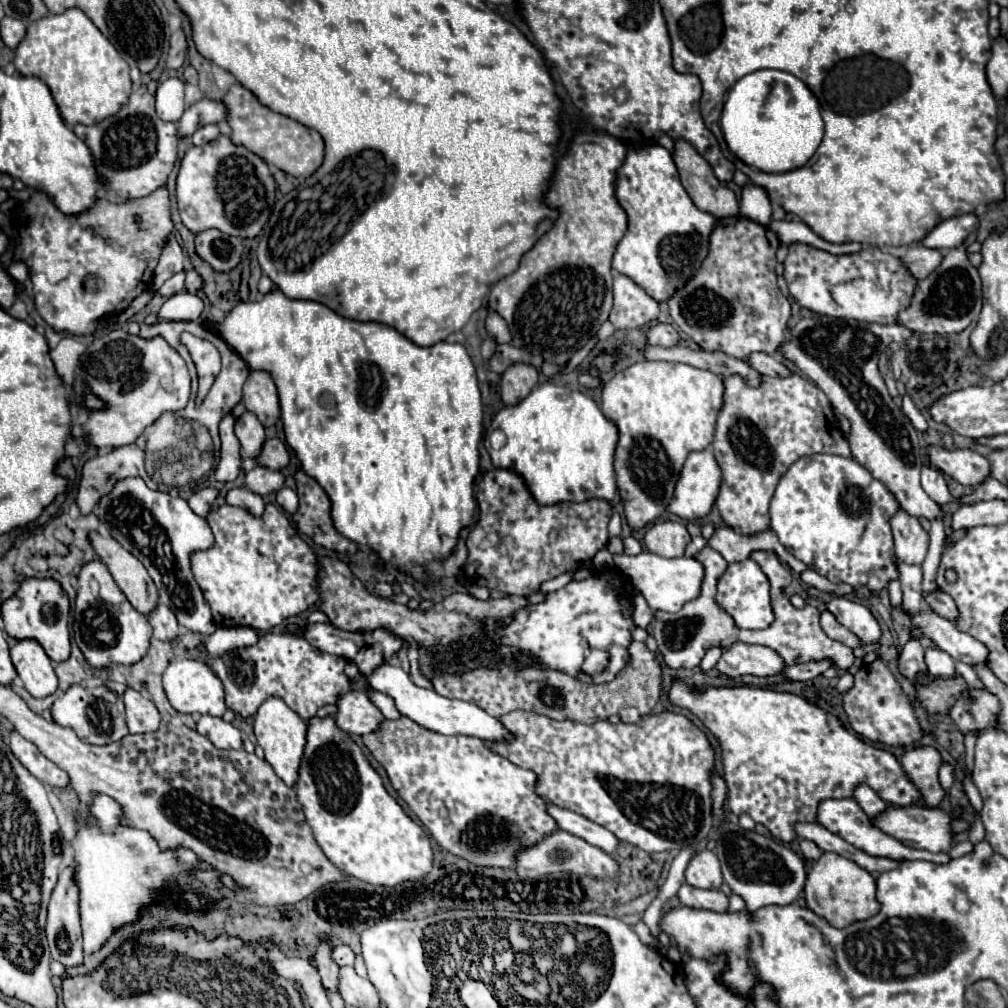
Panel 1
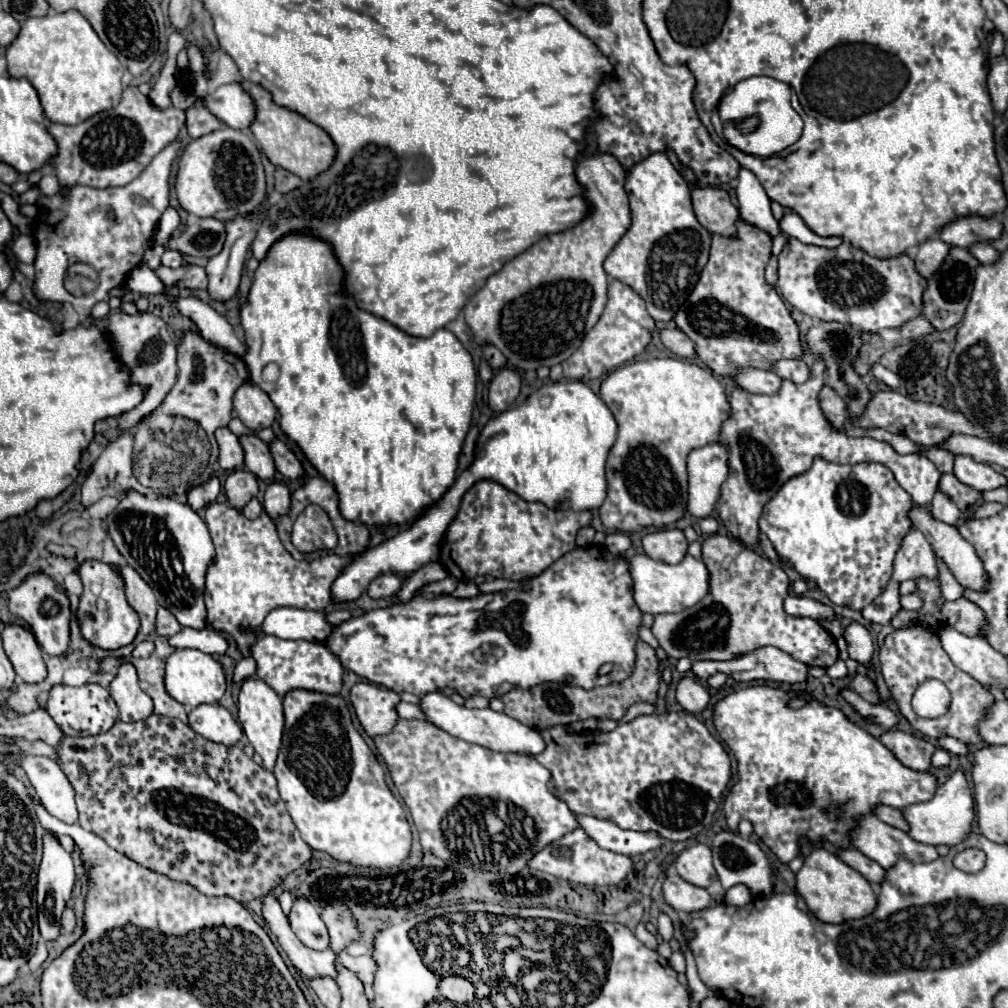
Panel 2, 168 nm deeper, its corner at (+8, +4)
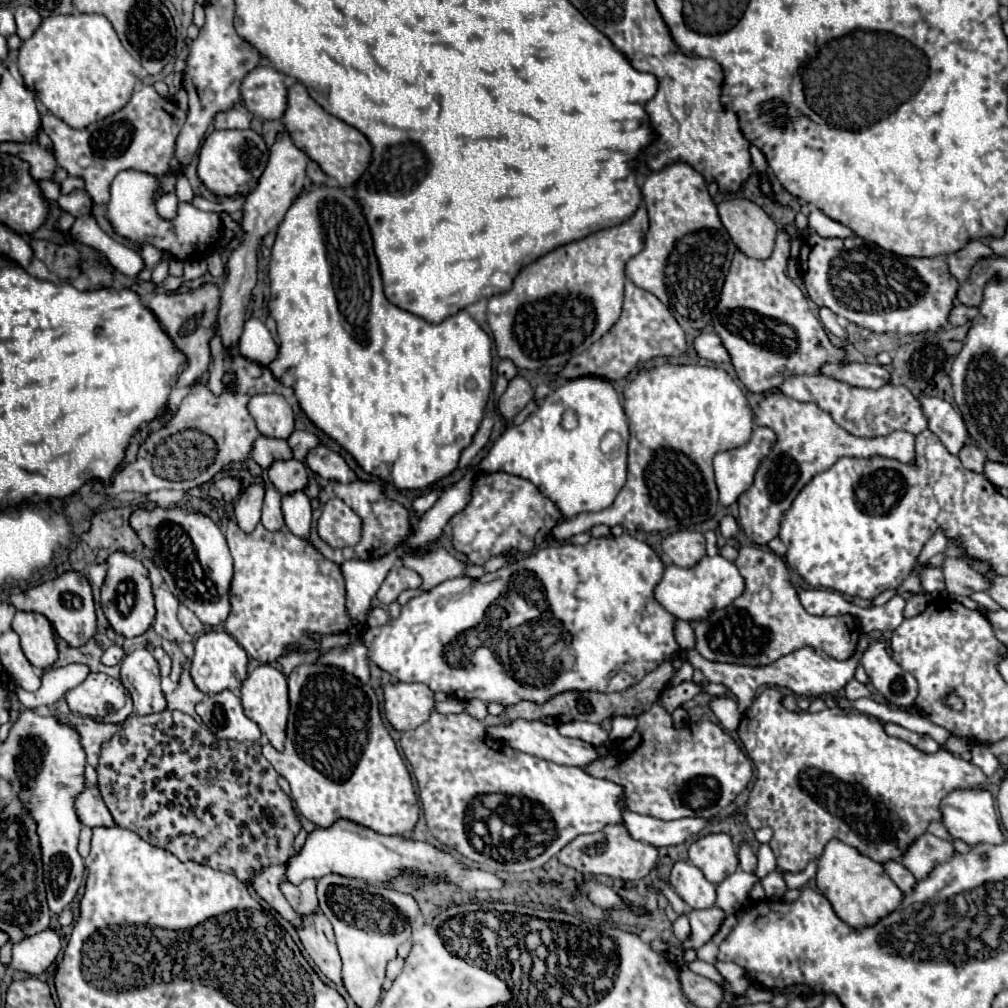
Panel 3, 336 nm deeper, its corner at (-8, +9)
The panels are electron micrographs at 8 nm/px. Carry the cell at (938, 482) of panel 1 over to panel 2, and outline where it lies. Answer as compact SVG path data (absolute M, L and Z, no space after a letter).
M824 359L814 361L812 377L806 383L796 385L792 381L784 381L778 395L772 395L772 397L770 395L752 395L744 389L734 389L734 393L730 395L730 405L732 405L730 419L722 425L722 435L720 435L720 439L730 449L730 461L728 461L730 475L728 475L728 481L722 485L722 495L720 495L718 503L720 503L720 517L726 525L726 529L730 531L730 535L748 547L758 545L758 535L760 535L758 519L760 519L764 505L772 499L772 495L776 495L780 485L784 485L790 477L796 477L796 475L808 471L808 467L812 465L812 461L816 457L822 457L832 463L862 463L862 461L882 463L894 473L900 487L904 487L918 505L930 503L936 493L940 471L934 467L934 463L928 457L898 455L884 441L876 441L872 437L850 437L850 435L834 429L826 421L826 417L822 415L820 405L818 405L818 391L822 389L822 385L824 385Z

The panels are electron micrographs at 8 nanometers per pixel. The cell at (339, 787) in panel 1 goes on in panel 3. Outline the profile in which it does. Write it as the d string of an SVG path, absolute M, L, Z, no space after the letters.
M302 664L302 666L294 668L294 672L290 674L288 690L290 690L290 718L288 718L288 730L286 730L286 746L284 746L282 752L276 752L270 744L266 744L266 746L262 746L262 754L274 766L274 770L278 774L282 774L290 782L292 798L294 798L300 814L306 820L310 820L314 826L318 826L318 828L330 828L332 824L336 824L338 820L344 818L344 820L350 820L350 822L360 824L360 826L366 826L366 828L370 828L370 830L374 830L378 834L384 834L384 836L406 836L408 832L412 832L416 828L416 824L418 824L418 814L420 814L418 800L416 800L416 794L414 794L412 780L410 780L410 774L406 770L406 764L404 764L402 756L398 754L398 748L396 748L394 740L390 738L390 734L386 732L386 728L382 724L380 702L378 702L374 690L370 688L370 684L364 684L358 678L352 678L350 674L344 674L342 670L336 670L334 666Z

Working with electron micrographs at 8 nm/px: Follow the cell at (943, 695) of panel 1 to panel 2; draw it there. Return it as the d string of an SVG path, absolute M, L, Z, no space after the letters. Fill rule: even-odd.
M914 623L912 627L904 627L904 629L894 629L890 635L886 635L884 645L880 647L878 659L880 659L880 669L882 669L882 675L884 675L884 681L890 687L892 699L898 703L898 709L900 709L902 717L916 731L920 731L928 737L948 735L948 737L954 737L954 739L958 739L962 743L968 743L968 745L982 745L984 743L980 739L980 733L976 731L976 723L980 723L980 719L984 719L984 711L988 711L988 707L992 707L994 695L984 685L976 683L976 679L972 679L968 673L960 671L948 659L946 651L942 649L938 633L930 631L928 627L924 627L920 623ZM928 679L942 681L952 693L950 709L940 719L922 719L910 707L912 693L916 691L918 685L922 685Z

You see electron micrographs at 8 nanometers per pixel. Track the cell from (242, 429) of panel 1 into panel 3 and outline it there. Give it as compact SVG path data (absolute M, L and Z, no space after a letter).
M290 458L290 460L276 460L268 468L270 482L284 494L292 490L304 490L308 482L308 470L302 462Z

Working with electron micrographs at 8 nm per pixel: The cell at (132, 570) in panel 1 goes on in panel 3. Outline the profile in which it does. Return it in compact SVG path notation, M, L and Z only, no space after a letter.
M154 586L154 598L156 598L156 620L154 620L154 630L164 636L166 640L172 642L192 642L192 636L184 632L184 628L180 626L178 618L176 618L176 610L178 610L178 600L174 598L174 594L164 588L164 586Z

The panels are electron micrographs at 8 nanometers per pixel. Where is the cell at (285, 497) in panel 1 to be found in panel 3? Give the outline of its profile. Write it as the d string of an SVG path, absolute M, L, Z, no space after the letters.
M302 490L282 496L282 516L288 530L292 530L300 538L308 538L312 522L312 506L310 498Z

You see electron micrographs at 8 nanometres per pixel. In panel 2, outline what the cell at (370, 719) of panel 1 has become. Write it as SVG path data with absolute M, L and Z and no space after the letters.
M356 683L350 691L350 701L356 709L358 721L370 737L392 731L398 721L396 705L400 695L372 683Z

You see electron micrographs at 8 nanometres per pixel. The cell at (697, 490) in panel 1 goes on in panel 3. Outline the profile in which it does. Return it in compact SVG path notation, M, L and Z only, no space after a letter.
M762 426L752 432L748 444L726 452L718 452L714 456L714 474L722 506L734 504L738 496L744 490L748 490L748 486L752 486L756 466L760 464L760 458L768 454L774 440L776 434Z

